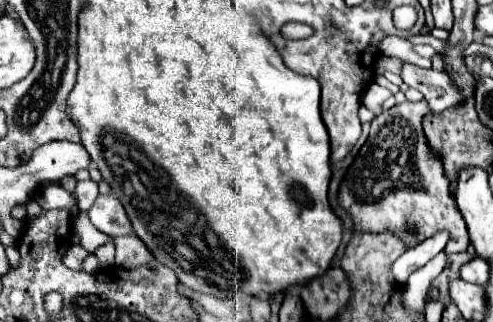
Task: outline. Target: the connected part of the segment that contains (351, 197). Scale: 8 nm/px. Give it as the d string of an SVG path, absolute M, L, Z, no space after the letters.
M426 100L420 102L402 102L390 110L384 110L380 116L372 120L370 136L366 144L356 154L352 166L348 168L340 190L338 190L338 204L350 212L352 218L352 234L356 232L372 232L382 234L390 232L398 240L402 240L408 248L418 246L422 240L434 236L436 232L450 232L450 240L444 248L446 254L452 252L464 252L470 244L466 224L460 216L460 210L456 208L456 202L450 194L450 180L444 176L444 166L440 160L440 154L434 152L428 144L428 138L424 136L422 122L426 116L430 116L432 110L428 108Z

